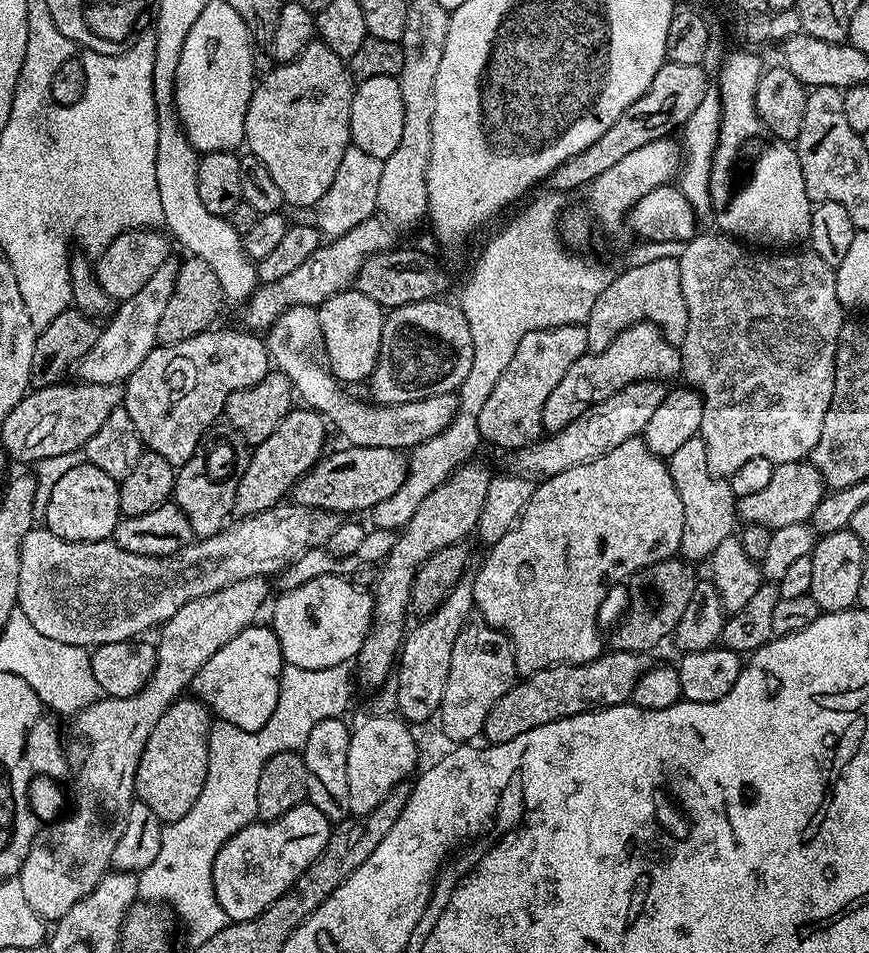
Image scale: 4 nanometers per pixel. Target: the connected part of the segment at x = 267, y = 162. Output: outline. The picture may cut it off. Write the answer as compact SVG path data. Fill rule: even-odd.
M313 42L285 64L276 64L271 72L263 73L253 87L250 106L246 110L244 144L247 151L258 158L270 170L278 190L282 190L285 205L296 208L315 209L318 198L326 194L334 174L338 171L338 162L342 154L350 147L350 106L354 81L348 70L345 57L334 54L330 46L322 42Z

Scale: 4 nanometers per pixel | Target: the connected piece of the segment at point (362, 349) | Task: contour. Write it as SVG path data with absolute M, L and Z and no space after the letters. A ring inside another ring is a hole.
M358 290L339 292L316 308L318 326L322 326L322 338L328 355L328 367L337 380L348 384L367 381L376 368L378 354L382 346L382 326L386 315L374 298L366 298Z

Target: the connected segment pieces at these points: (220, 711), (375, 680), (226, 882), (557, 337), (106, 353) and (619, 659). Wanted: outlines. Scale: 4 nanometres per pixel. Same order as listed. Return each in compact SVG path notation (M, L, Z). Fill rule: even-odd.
M253 626L242 630L242 634L234 634L234 638L230 638L230 642L226 642L226 646L222 646L222 650L212 655L210 662L206 662L202 670L198 670L190 685L191 695L201 700L217 721L225 720L247 732L262 730L262 726L270 722L270 714L274 714L274 706L278 706L280 675L285 665L276 633L271 627L260 627Z
M477 462L461 464L455 472L449 476L446 482L442 482L414 510L414 518L404 525L402 531L397 535L394 546L390 550L387 560L383 561L379 569L380 577L376 580L374 587L374 603L372 606L372 629L368 632L366 642L362 642L362 650L358 657L358 680L370 687L376 688L384 679L389 679L393 673L394 665L397 663L400 655L400 645L404 643L406 635L406 623L404 619L410 616L410 605L412 603L412 583L426 558L443 548L450 548L464 542L464 539L475 533L478 514L482 514L482 505L486 503L486 490L490 486L493 478L491 471L487 472L482 465Z
M307 802L294 806L277 820L248 824L226 841L214 858L214 894L229 921L258 918L316 861L332 833L333 821Z
M582 324L534 330L526 334L526 338L518 342L518 350L514 350L510 366L502 370L502 378L498 378L490 398L482 402L482 410L478 414L481 441L488 443L489 440L496 448L515 450L541 439L546 398L550 398L554 386L562 382L566 370L570 370L570 366L574 366L574 362L587 352L586 330Z
M169 258L147 279L138 294L123 301L112 313L107 323L100 328L100 336L94 342L90 354L80 359L78 373L83 383L123 385L128 376L134 374L138 366L142 366L142 358L146 358L146 354L157 347L158 322L166 310L166 302L170 302L170 294L174 294L177 267L177 261Z
M608 650L597 660L591 660L585 664L559 664L517 679L512 688L506 690L506 694L502 694L502 698L498 698L498 702L494 702L494 710L490 710L490 714L486 716L486 726L482 733L483 739L486 738L485 741L488 744L510 742L510 738L518 738L518 734L526 734L526 730L546 726L546 722L558 722L562 718L577 716L589 710L629 703L638 678L642 678L642 674L647 672L650 667L648 659L649 657L642 652Z

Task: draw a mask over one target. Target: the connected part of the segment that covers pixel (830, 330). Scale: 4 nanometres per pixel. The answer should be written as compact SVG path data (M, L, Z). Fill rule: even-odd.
M698 234L679 249L680 277L682 278L682 298L686 302L688 325L686 338L679 345L680 370L685 380L704 398L700 439L706 446L706 460L717 478L731 478L738 466L750 462L750 458L770 458L777 465L811 457L814 446L822 434L822 422L834 394L834 374L836 373L836 344L840 341L840 331L846 319L846 309L838 300L835 289L836 269L831 268L818 254L811 250L753 250L747 243L727 234L704 236Z

